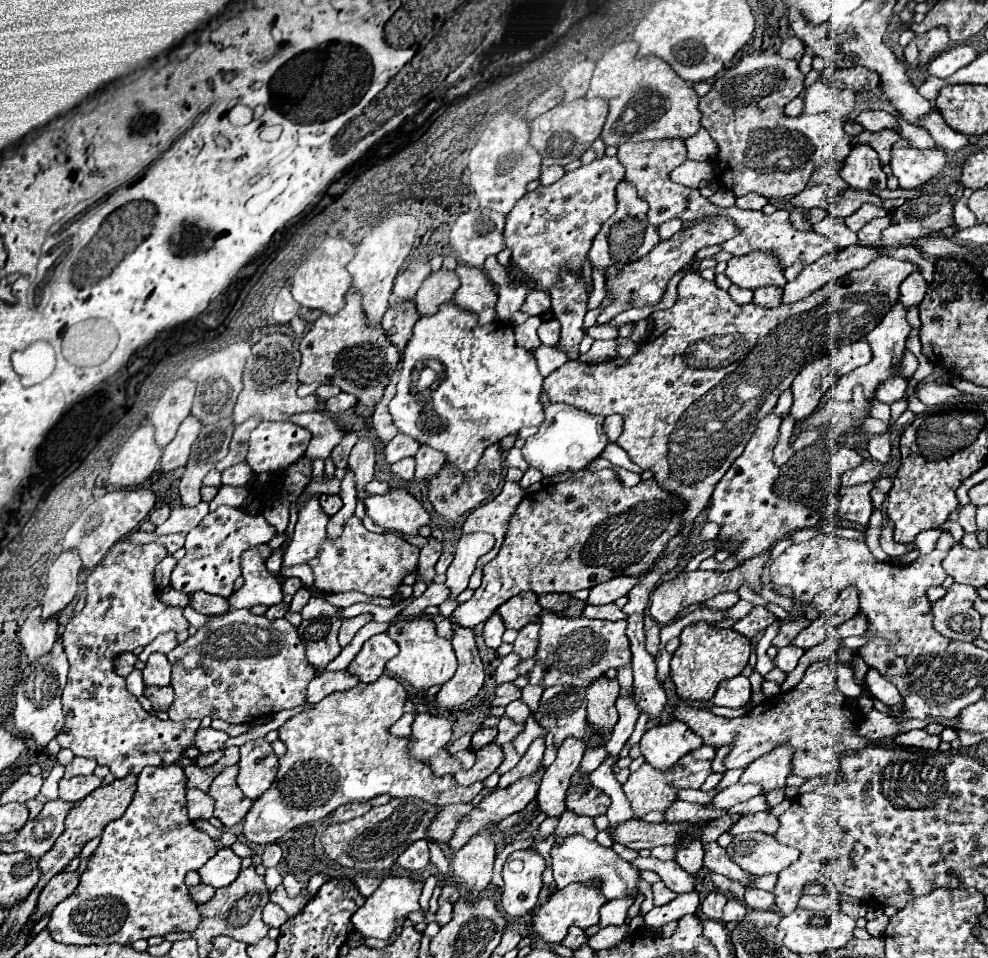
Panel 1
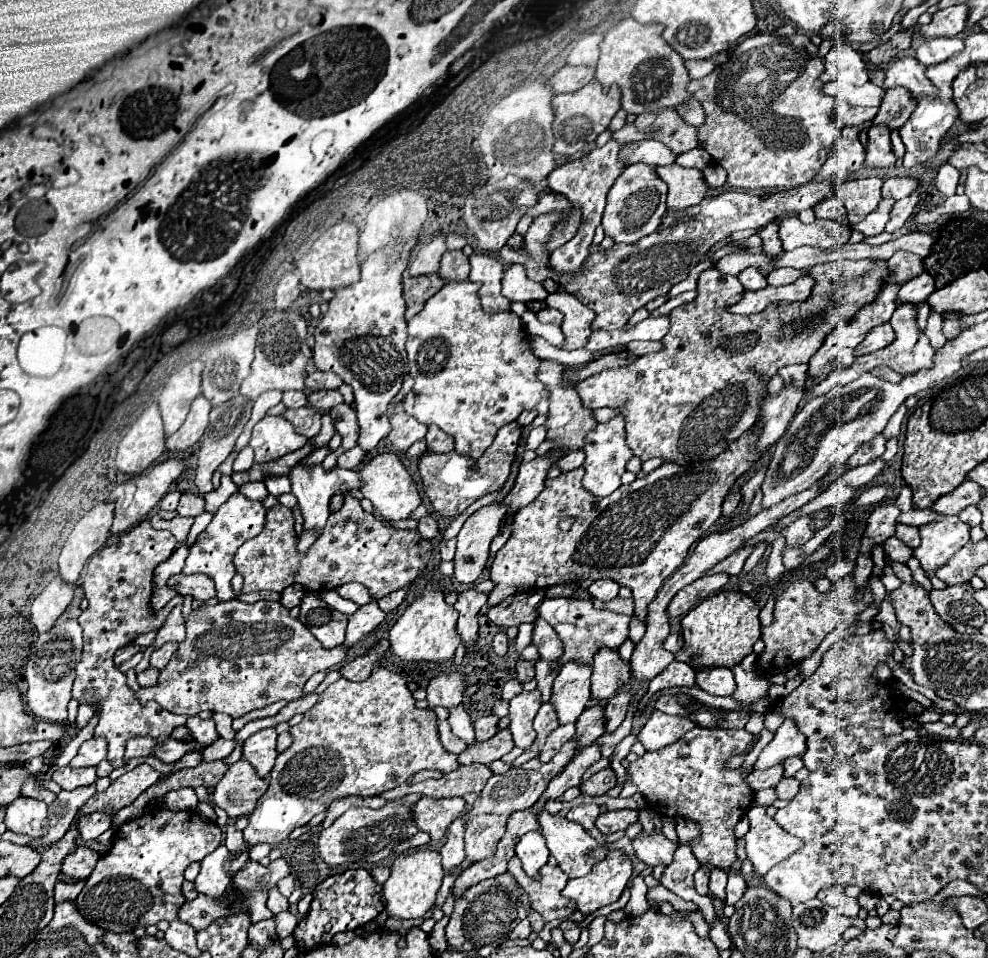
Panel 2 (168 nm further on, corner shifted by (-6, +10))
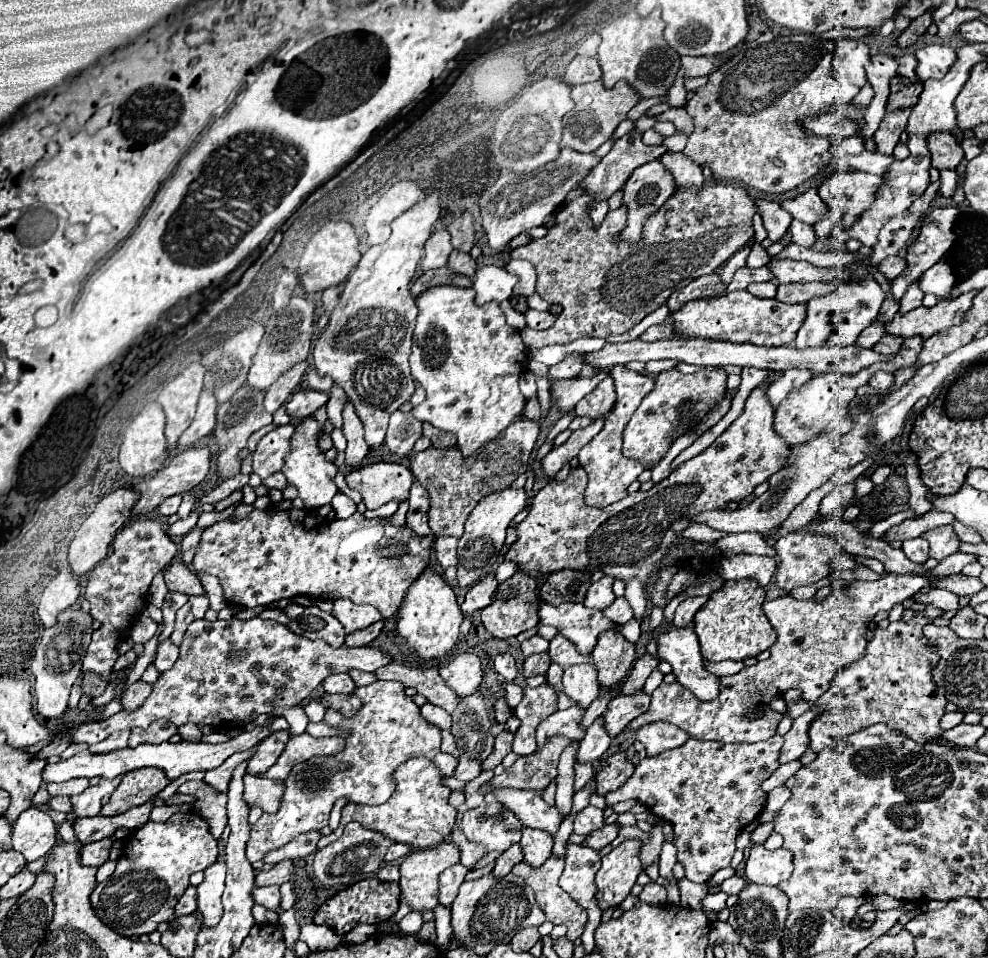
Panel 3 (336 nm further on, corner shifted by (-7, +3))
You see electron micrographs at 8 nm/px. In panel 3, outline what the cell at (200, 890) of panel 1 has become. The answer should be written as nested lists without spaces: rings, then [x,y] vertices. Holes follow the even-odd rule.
[[[188,887],[176,903],[176,915],[192,915],[196,911],[196,887]]]

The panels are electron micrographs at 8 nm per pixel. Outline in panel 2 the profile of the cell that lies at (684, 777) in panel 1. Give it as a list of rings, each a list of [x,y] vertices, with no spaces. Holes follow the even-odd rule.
[[[697,726],[675,744],[645,752],[627,768],[649,808],[661,816],[683,816],[699,822],[701,838],[691,844],[693,854],[699,862],[709,862],[721,870],[727,870],[737,860],[733,828],[753,804],[753,790],[743,782],[747,774],[725,770],[725,760],[743,752],[751,742],[753,736],[747,730],[711,730]]]

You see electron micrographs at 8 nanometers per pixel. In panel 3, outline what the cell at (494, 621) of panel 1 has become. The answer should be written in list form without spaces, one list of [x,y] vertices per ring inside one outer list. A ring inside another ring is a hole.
[[[500,653],[494,661],[494,669],[508,681],[512,683],[516,679],[516,663],[514,663],[514,657],[510,653]]]

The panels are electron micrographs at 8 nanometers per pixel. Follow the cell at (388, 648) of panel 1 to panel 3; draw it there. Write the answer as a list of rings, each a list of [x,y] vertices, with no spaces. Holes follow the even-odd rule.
[[[348,673],[330,675],[322,681],[322,689],[326,693],[354,693],[354,681],[348,677]]]

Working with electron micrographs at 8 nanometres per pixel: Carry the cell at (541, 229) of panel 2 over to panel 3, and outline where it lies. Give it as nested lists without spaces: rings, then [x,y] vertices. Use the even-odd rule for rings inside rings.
[[[704,183],[700,189],[688,187],[684,191],[676,191],[670,201],[666,201],[654,215],[646,219],[642,239],[636,245],[622,241],[624,215],[628,211],[626,205],[608,211],[606,219],[600,223],[600,227],[596,227],[590,219],[592,201],[594,197],[588,193],[576,197],[556,215],[556,225],[548,229],[548,235],[544,239],[534,239],[532,243],[510,253],[512,259],[526,259],[536,267],[538,293],[548,303],[556,303],[562,307],[562,313],[550,329],[520,331],[522,341],[528,349],[540,349],[554,343],[570,343],[580,337],[606,337],[612,333],[626,333],[648,313],[664,305],[674,291],[686,287],[700,275],[714,273],[754,237],[754,201],[750,199],[748,191],[736,183]]]

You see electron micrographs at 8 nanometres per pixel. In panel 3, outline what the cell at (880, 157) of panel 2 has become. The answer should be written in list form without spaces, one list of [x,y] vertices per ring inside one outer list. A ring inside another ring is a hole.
[[[900,109],[900,111],[892,111],[892,113],[884,115],[882,125],[874,133],[874,141],[876,141],[880,153],[892,155],[892,149],[900,141],[900,133],[908,125],[908,115],[910,115],[910,109]]]

